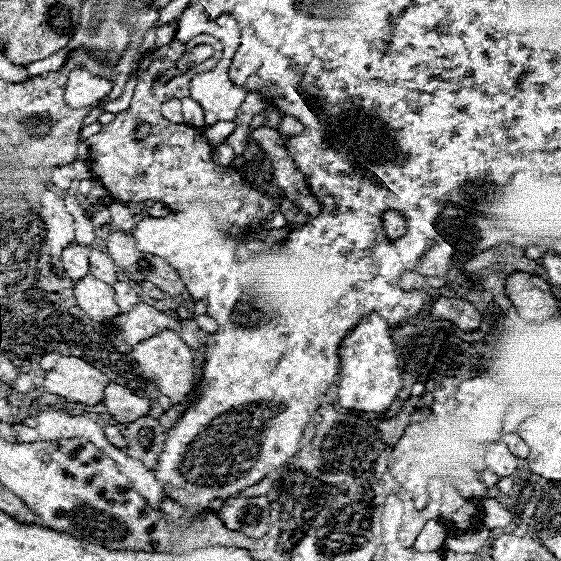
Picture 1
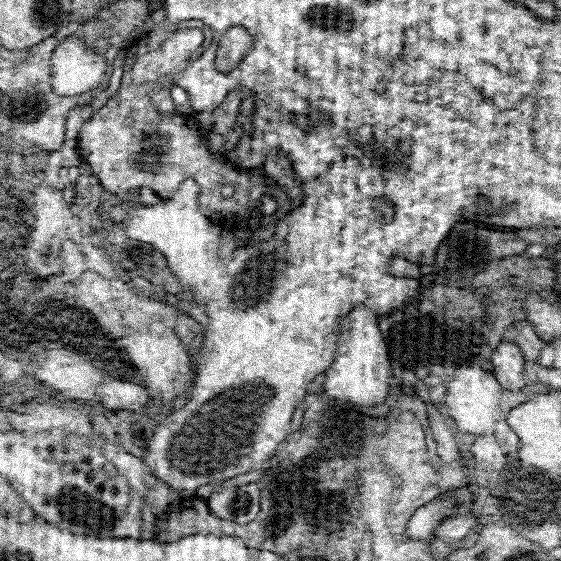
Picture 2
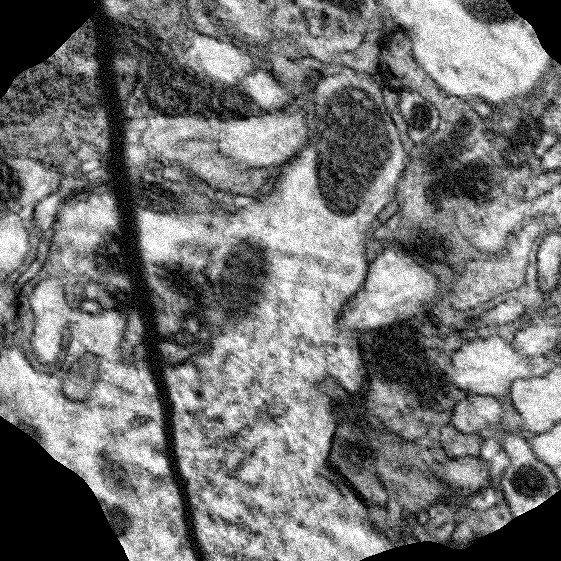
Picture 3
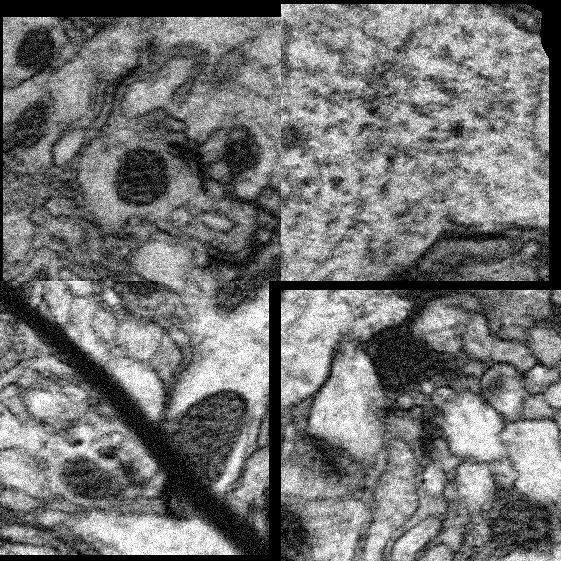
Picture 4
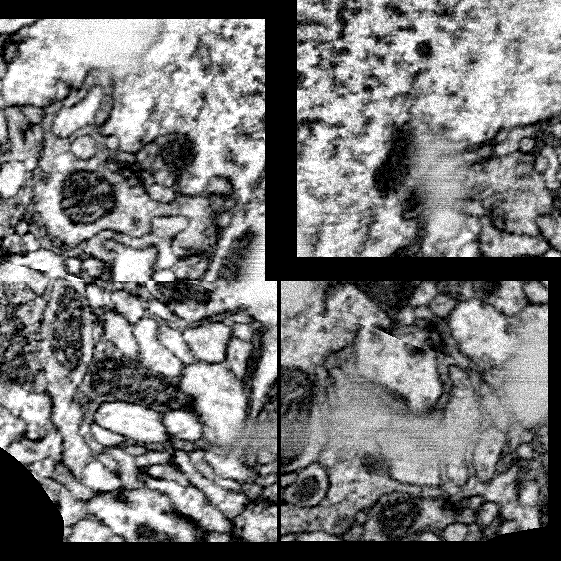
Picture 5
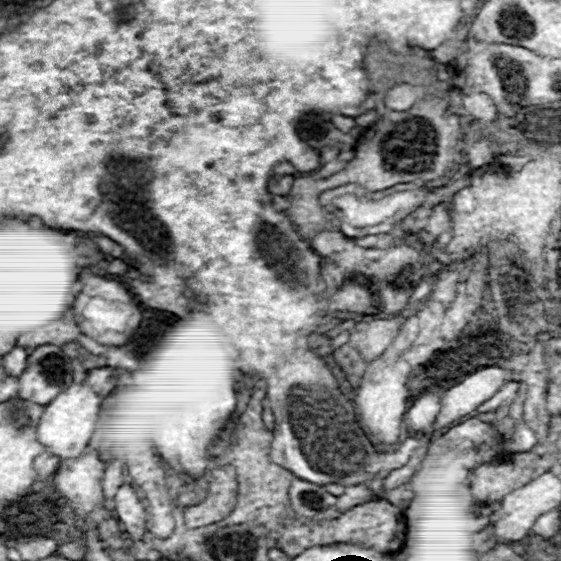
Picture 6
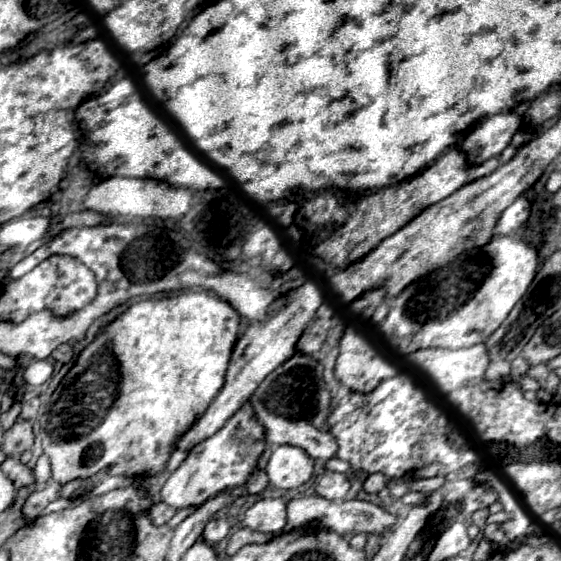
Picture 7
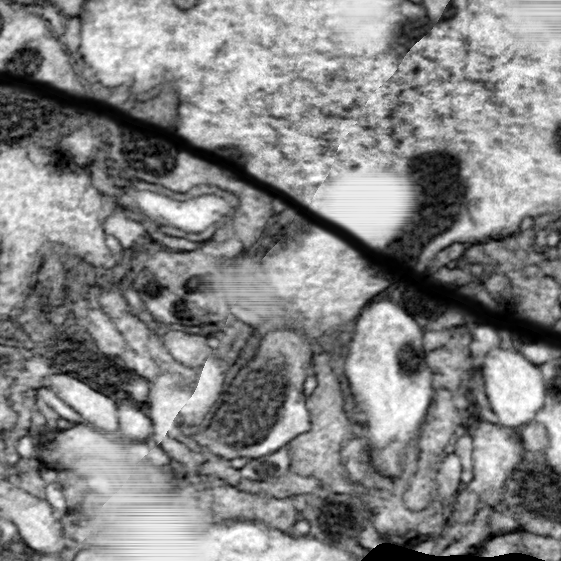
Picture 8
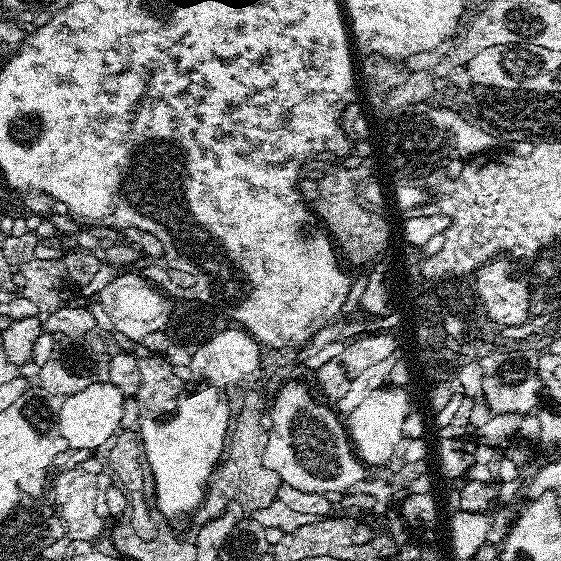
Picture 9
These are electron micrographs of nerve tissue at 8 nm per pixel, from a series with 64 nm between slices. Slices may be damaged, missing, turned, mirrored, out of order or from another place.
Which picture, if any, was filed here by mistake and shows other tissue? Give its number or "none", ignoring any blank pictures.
7

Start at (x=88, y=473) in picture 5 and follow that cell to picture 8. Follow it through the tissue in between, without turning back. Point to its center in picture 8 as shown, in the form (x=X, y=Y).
(x=29, y=447)

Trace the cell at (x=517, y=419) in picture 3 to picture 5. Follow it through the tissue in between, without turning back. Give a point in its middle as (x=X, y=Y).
(x=537, y=293)

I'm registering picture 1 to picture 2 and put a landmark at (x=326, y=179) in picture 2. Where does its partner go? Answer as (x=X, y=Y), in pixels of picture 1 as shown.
(x=338, y=192)

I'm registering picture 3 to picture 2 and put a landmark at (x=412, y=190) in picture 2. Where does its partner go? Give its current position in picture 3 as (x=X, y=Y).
(x=272, y=444)

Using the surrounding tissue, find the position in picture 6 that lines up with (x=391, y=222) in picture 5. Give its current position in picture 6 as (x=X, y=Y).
(x=163, y=281)

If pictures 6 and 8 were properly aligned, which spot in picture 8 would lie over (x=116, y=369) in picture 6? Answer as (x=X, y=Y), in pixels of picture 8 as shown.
(x=466, y=327)

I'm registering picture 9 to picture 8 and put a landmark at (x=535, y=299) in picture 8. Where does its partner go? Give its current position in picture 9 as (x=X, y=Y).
(x=49, y=279)

